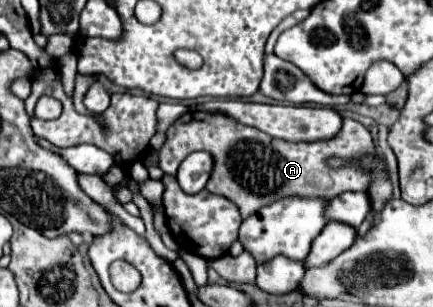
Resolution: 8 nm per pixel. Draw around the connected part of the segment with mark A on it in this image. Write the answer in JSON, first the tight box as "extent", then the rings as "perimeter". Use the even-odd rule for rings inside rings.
{"extent":[159,111,375,219],"perimeter":[[[189,111],[185,115],[181,115],[169,129],[167,129],[167,141],[163,145],[163,149],[159,151],[159,167],[163,169],[163,173],[175,175],[177,167],[181,165],[181,161],[193,153],[193,151],[209,151],[215,159],[213,165],[213,173],[211,179],[207,181],[207,191],[215,193],[215,195],[223,195],[227,199],[231,199],[239,211],[241,217],[247,219],[251,213],[255,213],[257,209],[281,199],[281,197],[289,197],[289,195],[299,195],[299,197],[337,197],[339,193],[345,191],[363,191],[369,189],[371,185],[371,173],[361,167],[361,159],[375,155],[375,143],[371,133],[357,121],[353,119],[345,119],[343,121],[343,129],[339,131],[339,135],[331,141],[317,141],[317,143],[289,143],[283,139],[275,139],[265,135],[263,131],[255,129],[255,127],[247,127],[227,115],[221,113],[207,113],[207,111]],[[329,157],[337,157],[347,161],[347,165],[341,167],[329,167],[327,159]]]}

